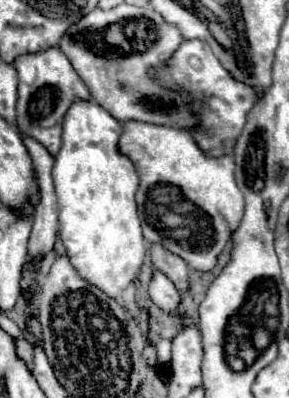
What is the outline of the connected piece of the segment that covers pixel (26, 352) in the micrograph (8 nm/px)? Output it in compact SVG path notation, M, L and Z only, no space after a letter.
M18 340L16 342L16 356L26 362L28 370L34 368L34 348L30 346L30 342L24 342L24 340Z

